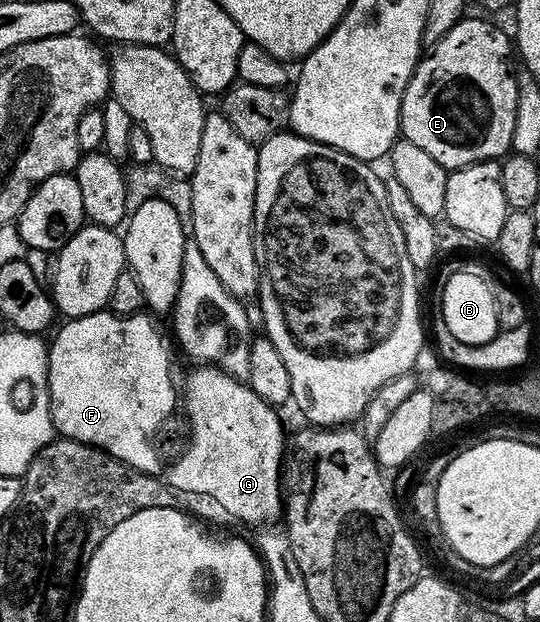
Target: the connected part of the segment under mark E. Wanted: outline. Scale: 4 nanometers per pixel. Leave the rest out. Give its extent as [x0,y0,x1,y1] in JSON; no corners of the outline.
[400,17,520,169]

